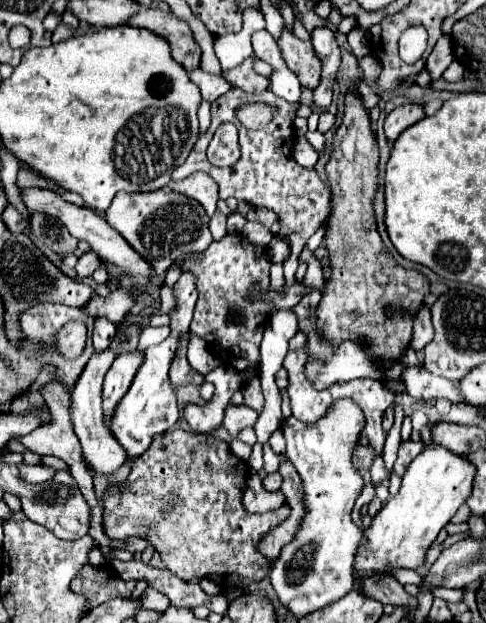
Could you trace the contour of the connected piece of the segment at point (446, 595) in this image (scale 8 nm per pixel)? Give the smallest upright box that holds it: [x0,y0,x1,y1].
[431,587,465,603]

